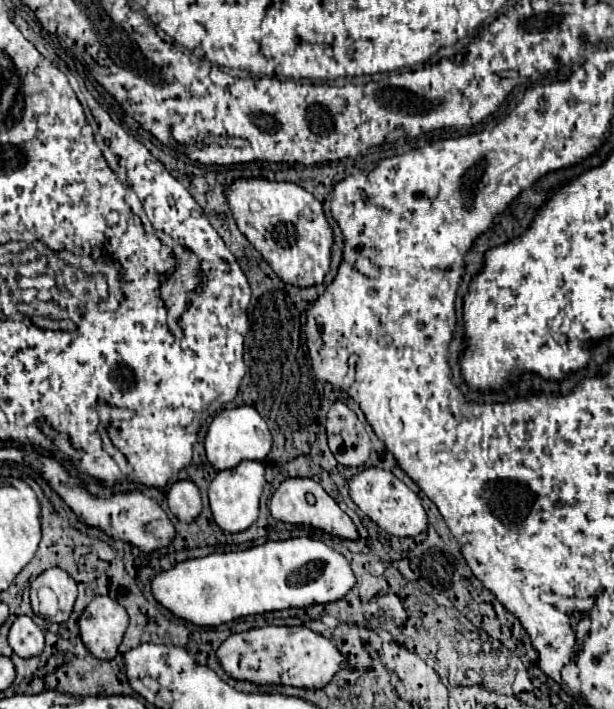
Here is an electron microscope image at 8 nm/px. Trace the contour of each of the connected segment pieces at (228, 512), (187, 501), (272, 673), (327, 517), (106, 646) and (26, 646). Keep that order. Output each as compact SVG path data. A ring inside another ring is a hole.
M242 460L236 468L218 472L208 488L208 498L210 498L214 522L224 532L248 530L258 520L258 502L260 502L264 482L266 482L264 480L264 466L254 460Z
M180 480L180 482L172 484L172 488L168 490L168 506L170 506L170 512L180 522L192 522L202 512L200 490L196 488L194 482Z
M264 626L232 634L222 642L216 658L224 672L234 680L246 680L258 686L284 684L294 688L324 688L340 670L344 656L336 646L304 626Z
M288 478L288 480L284 480L270 500L270 512L276 520L282 520L282 522L312 526L312 528L320 528L320 530L324 530L332 536L338 536L338 538L358 540L358 530L356 530L352 518L334 502L334 498L330 498L326 494L326 490L318 482L314 482L310 478ZM306 492L312 492L316 496L316 504L306 502Z
M96 596L82 612L78 626L88 652L100 660L112 660L128 628L128 614L110 596Z
M18 616L8 634L10 648L20 658L38 656L44 650L44 632L28 616Z

